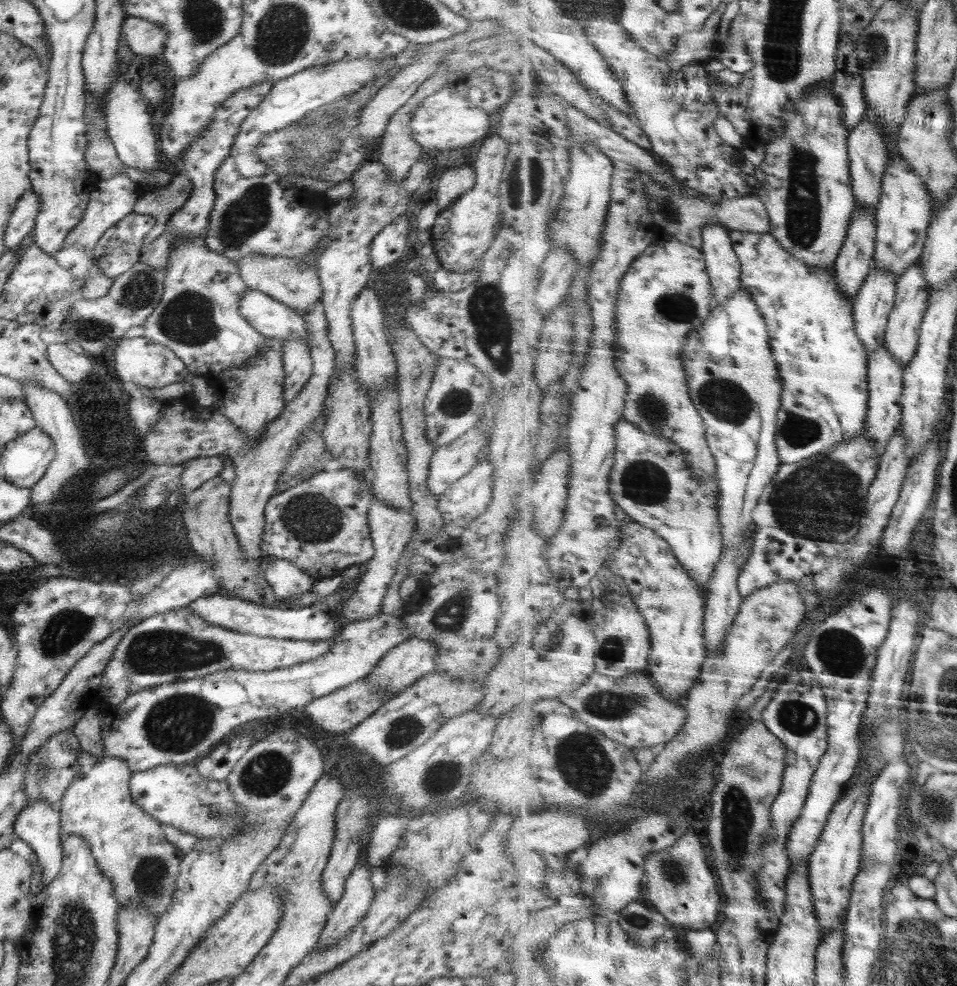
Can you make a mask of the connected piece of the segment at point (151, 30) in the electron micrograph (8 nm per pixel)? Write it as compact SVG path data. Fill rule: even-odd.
M127 16L123 20L121 33L125 36L124 42L136 55L144 57L163 53L167 33L153 22Z

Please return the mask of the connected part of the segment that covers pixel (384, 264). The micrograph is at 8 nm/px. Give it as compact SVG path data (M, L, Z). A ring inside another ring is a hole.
M405 213L388 224L372 239L370 258L372 268L383 270L394 267L406 250L408 231L411 229L412 216Z

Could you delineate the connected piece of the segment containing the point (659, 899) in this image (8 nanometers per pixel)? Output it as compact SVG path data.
M689 831L684 835L678 844L675 844L671 848L662 850L660 852L653 852L648 858L645 864L646 870L646 886L648 888L648 898L656 906L656 910L659 911L668 920L670 926L676 926L676 928L686 928L690 931L702 930L712 926L718 916L720 916L720 904L722 904L723 888L720 888L716 884L716 876L708 864L708 852L700 840L698 834L694 834L694 831Z

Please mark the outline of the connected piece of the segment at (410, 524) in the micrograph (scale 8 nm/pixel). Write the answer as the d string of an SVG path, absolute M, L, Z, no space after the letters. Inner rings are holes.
M374 500L370 505L367 521L369 522L369 533L375 550L374 556L368 561L367 570L359 578L360 581L354 586L346 600L338 606L343 624L368 620L379 613L387 588L395 570L398 568L399 558L405 552L407 542L413 536L417 524L412 511L392 508L381 500Z

